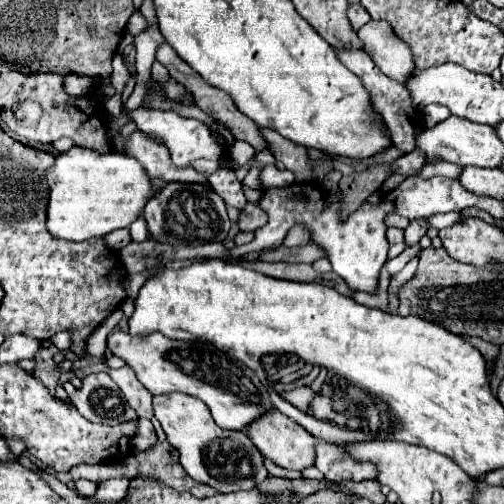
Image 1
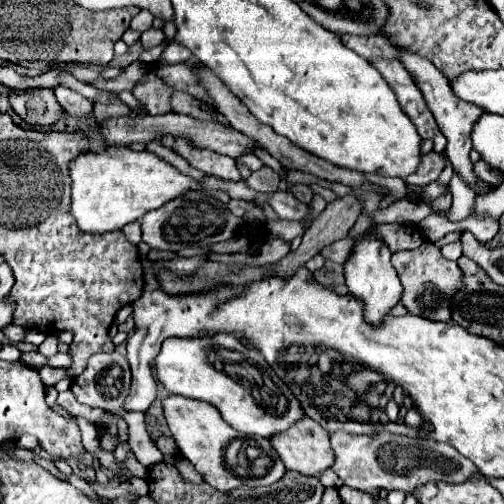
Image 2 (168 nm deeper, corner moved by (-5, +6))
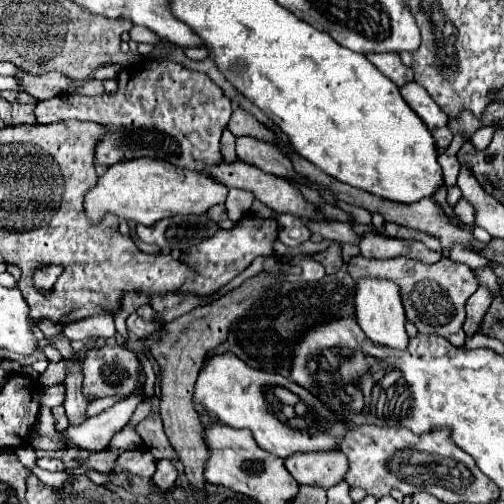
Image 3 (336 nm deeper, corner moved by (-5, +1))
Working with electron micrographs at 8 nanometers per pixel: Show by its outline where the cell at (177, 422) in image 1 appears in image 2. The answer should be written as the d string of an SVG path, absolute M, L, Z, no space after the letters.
M175 394L163 400L163 408L179 452L195 466L197 472L201 472L201 478L213 488L229 492L239 486L269 486L283 478L285 466L271 442L259 436L243 436L241 432L233 430L219 416L219 410L211 408L211 404L187 400Z

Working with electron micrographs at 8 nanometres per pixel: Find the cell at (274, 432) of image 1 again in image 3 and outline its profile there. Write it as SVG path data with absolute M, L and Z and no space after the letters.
M331 449L323 453L295 453L295 457L287 457L285 467L297 483L329 489L345 477L349 465L341 451Z

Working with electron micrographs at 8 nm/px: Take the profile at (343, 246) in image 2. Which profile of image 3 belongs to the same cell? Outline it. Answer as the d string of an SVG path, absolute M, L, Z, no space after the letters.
M361 255L351 257L347 263L347 271L351 277L383 277L391 279L401 287L401 299L403 307L407 313L407 319L417 325L421 333L433 333L441 335L453 345L463 345L465 343L465 301L477 291L479 283L471 269L467 265L455 263L447 257L439 259L437 263L423 265L421 261L411 261L407 257L395 257L387 261L377 261L377 259L365 259Z

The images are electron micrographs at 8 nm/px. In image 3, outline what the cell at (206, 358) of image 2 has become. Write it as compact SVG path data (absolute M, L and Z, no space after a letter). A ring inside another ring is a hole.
M217 353L205 357L205 363L195 383L193 403L203 405L205 411L215 415L223 425L249 429L259 447L281 459L297 451L337 449L337 437L341 437L349 429L343 423L339 423L331 415L331 411L321 405L319 399L315 399L309 391L305 391L291 379L285 379L279 373L275 375L275 373L263 373L261 369L251 369L243 359L235 357L233 353ZM271 385L281 385L287 391L295 393L299 397L299 403L287 413L283 413L283 405L279 411L273 409L267 397Z

